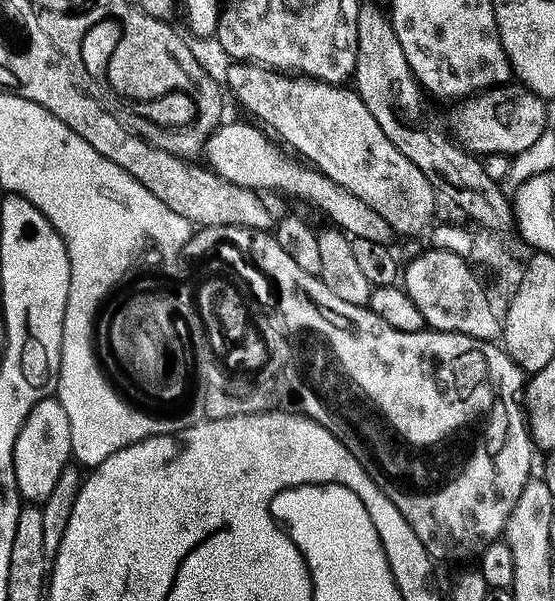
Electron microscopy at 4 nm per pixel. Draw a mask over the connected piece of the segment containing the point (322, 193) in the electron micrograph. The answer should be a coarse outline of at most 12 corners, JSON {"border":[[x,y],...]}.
{"border":[[225,120],[204,161],[231,184],[322,210],[350,239],[391,224],[286,152],[260,125]]}

